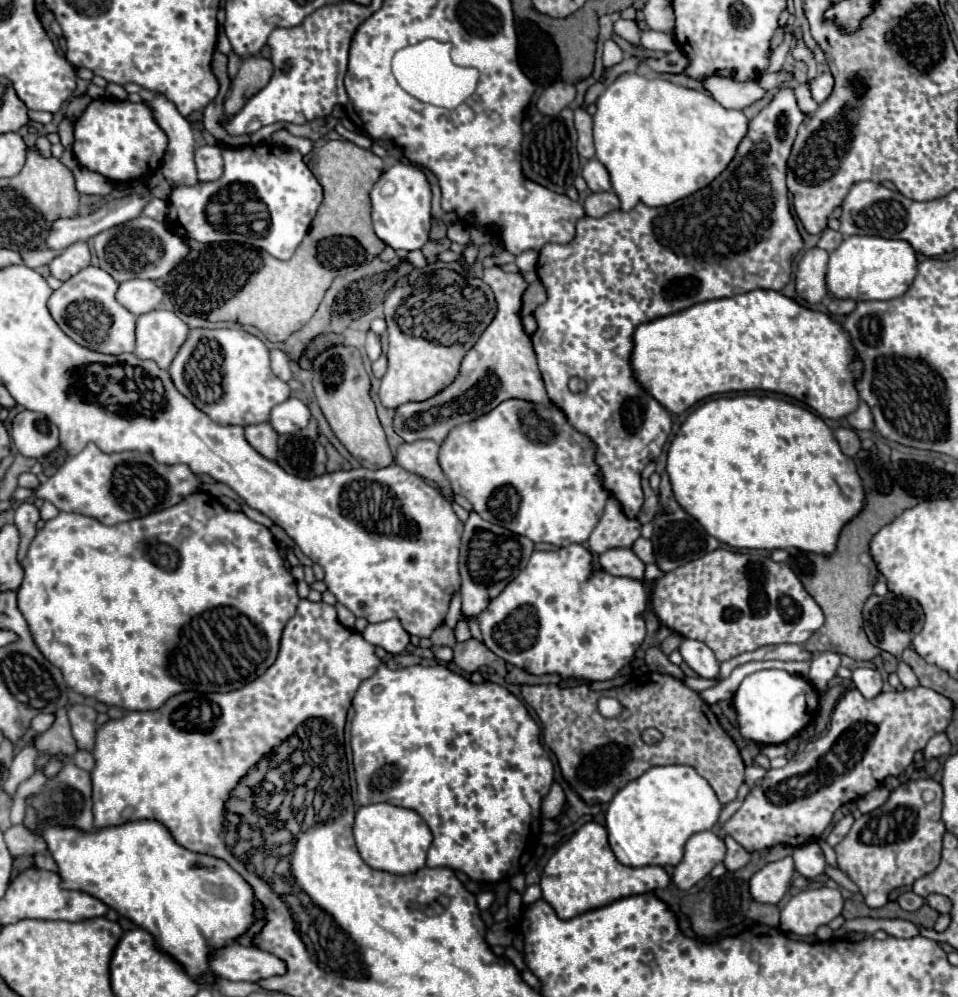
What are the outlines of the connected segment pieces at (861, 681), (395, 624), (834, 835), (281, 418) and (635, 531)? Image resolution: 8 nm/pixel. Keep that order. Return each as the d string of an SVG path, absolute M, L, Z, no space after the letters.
M868 667L854 669L852 671L852 683L866 699L874 699L882 691L882 685L884 685L880 673L876 669L868 669Z
M388 619L382 623L368 625L362 631L362 637L368 643L386 649L392 655L400 655L406 649L406 645L410 643L410 635L404 631L404 627L400 625L398 619Z
M846 815L842 821L838 821L836 825L834 825L834 829L832 829L832 833L828 835L828 845L830 847L836 847L844 837L846 837L846 833L850 831L850 827L852 827L852 823L854 823L854 819L852 819L852 815Z
M290 397L288 401L276 405L270 413L270 425L276 433L294 433L308 425L310 409L296 397Z
M610 497L600 523L596 525L596 529L588 539L588 549L598 555L616 547L630 549L638 537L640 537L640 523L624 517L618 501Z

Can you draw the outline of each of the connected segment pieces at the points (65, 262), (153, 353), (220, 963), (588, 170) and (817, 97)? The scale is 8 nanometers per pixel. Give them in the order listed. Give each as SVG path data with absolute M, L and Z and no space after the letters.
M80 241L66 247L64 253L56 257L48 267L56 279L68 281L70 277L74 277L78 271L82 271L88 265L90 265L90 251L88 251L88 245Z
M150 311L136 321L136 357L152 359L168 369L180 345L188 337L188 325L172 311Z
M230 943L210 957L210 969L230 981L260 981L286 973L286 963L258 947Z
M590 159L584 165L582 177L586 179L586 183L588 183L588 187L590 187L592 193L602 193L602 191L610 191L612 189L610 175L608 175L606 167L598 159Z
M822 73L822 75L818 75L814 81L812 81L812 97L814 97L814 101L816 103L824 103L828 97L830 97L830 93L832 93L832 89L834 89L834 77L830 75L830 73Z

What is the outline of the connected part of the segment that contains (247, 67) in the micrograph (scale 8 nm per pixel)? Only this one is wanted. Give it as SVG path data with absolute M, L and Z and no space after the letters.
M258 55L244 57L238 75L232 81L232 93L224 103L226 115L234 117L252 95L264 89L272 77L272 69L274 69L272 63L264 57L258 57Z

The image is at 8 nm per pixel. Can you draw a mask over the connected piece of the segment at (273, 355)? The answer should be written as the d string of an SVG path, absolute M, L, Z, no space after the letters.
M272 349L270 351L270 363L272 363L272 371L278 379L282 381L288 381L292 377L292 371L290 371L290 361L288 361L288 355L280 349Z

